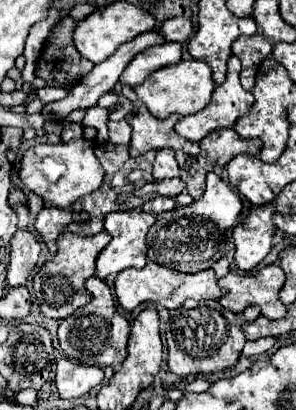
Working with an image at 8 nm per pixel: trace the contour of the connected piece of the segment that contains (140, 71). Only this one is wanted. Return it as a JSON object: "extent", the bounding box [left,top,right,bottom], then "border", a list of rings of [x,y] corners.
{"extent":[119,41,183,87],"border":[[[167,41],[163,45],[155,45],[155,47],[147,47],[127,65],[127,69],[123,71],[119,81],[135,87],[135,85],[143,83],[153,71],[179,63],[181,55],[183,55],[181,43],[173,43],[173,41]]]}

